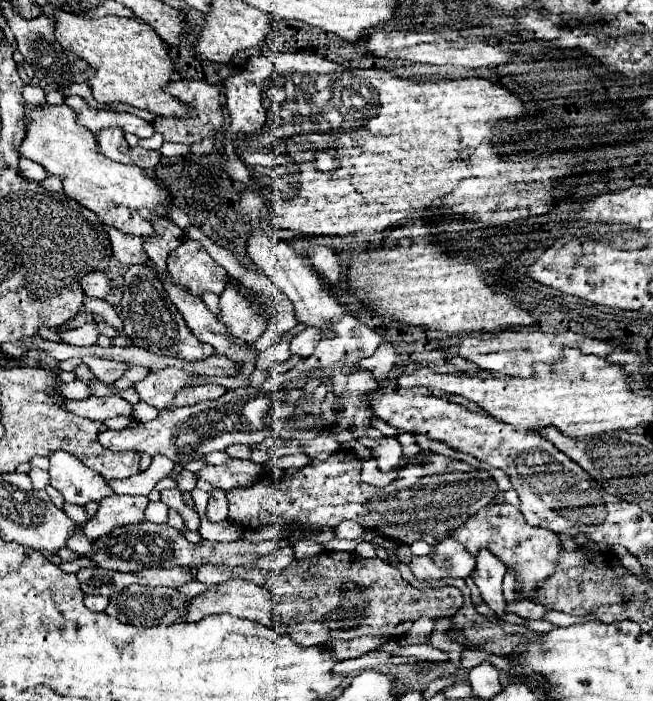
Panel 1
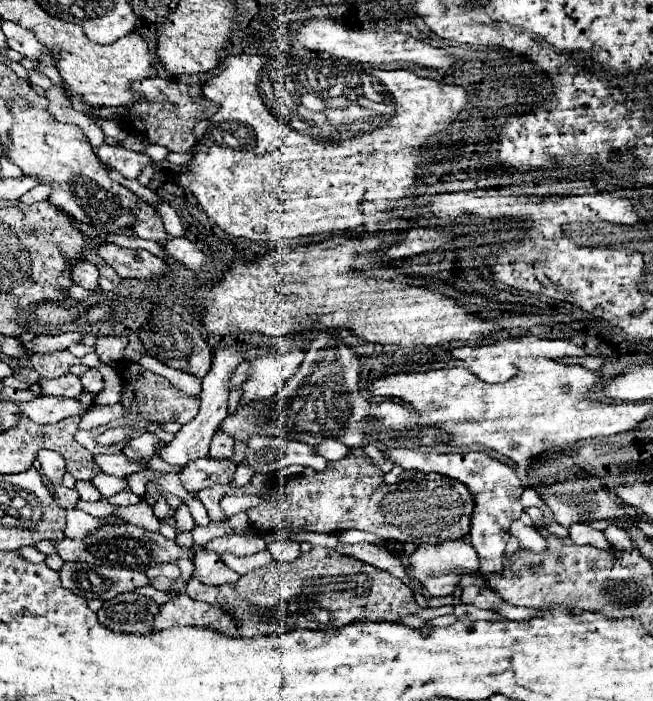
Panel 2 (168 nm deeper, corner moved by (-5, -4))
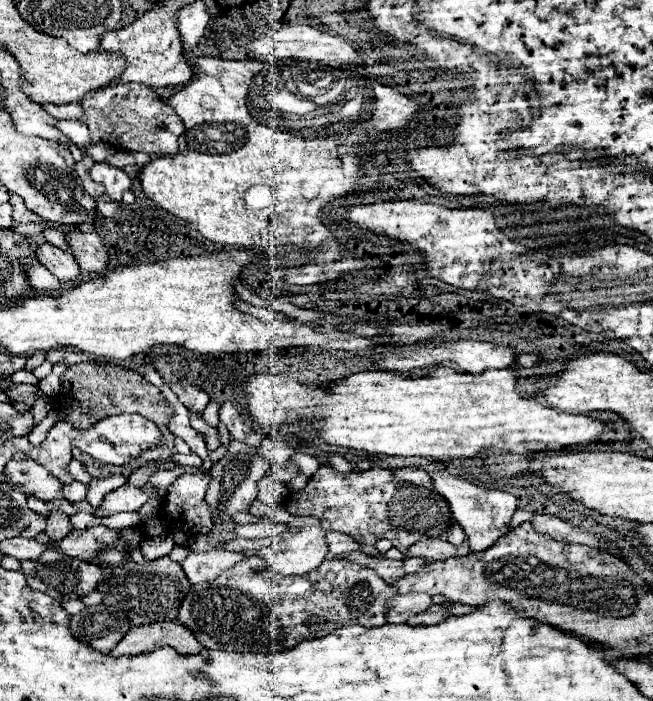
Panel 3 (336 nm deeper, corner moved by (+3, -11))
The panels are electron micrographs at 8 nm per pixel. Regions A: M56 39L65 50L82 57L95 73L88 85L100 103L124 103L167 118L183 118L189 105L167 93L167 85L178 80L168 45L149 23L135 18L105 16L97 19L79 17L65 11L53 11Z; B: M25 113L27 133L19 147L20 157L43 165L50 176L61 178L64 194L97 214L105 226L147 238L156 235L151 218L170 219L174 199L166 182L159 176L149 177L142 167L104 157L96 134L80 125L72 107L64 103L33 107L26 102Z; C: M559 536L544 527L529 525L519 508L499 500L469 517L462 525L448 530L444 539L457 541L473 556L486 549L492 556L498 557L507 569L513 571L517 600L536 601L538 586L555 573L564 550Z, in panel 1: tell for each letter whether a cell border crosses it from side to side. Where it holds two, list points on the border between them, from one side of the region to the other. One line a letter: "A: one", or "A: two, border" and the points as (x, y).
A: one
B: one
C: one

